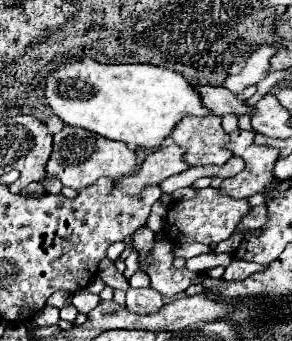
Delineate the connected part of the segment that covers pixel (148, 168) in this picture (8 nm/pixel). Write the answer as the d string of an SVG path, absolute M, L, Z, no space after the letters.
M169 144L169 146L161 146L159 150L151 152L149 156L145 156L141 168L125 178L119 178L117 184L127 192L127 194L139 194L143 188L153 186L153 184L161 184L165 178L179 174L183 170L189 168L189 164L183 160L183 148L179 148L177 144Z

